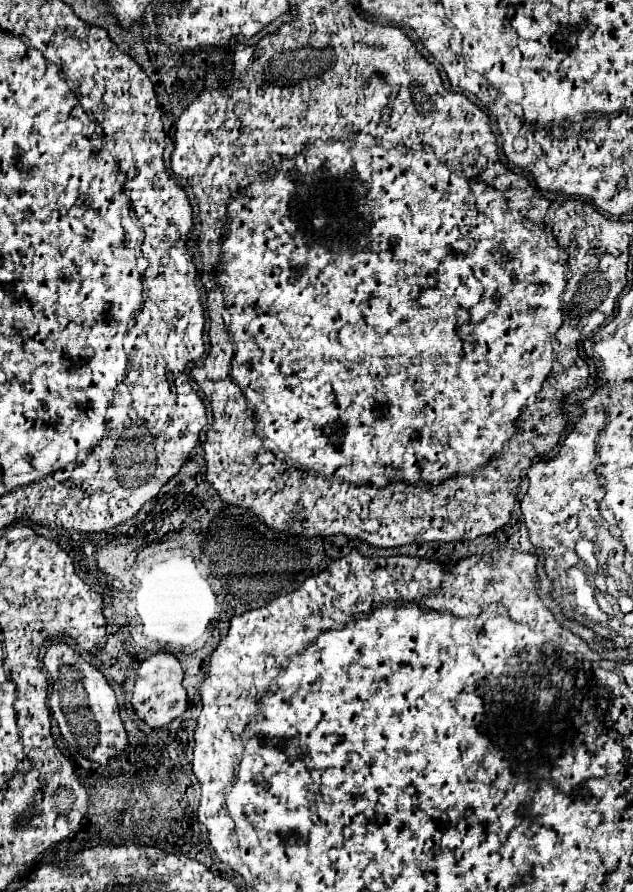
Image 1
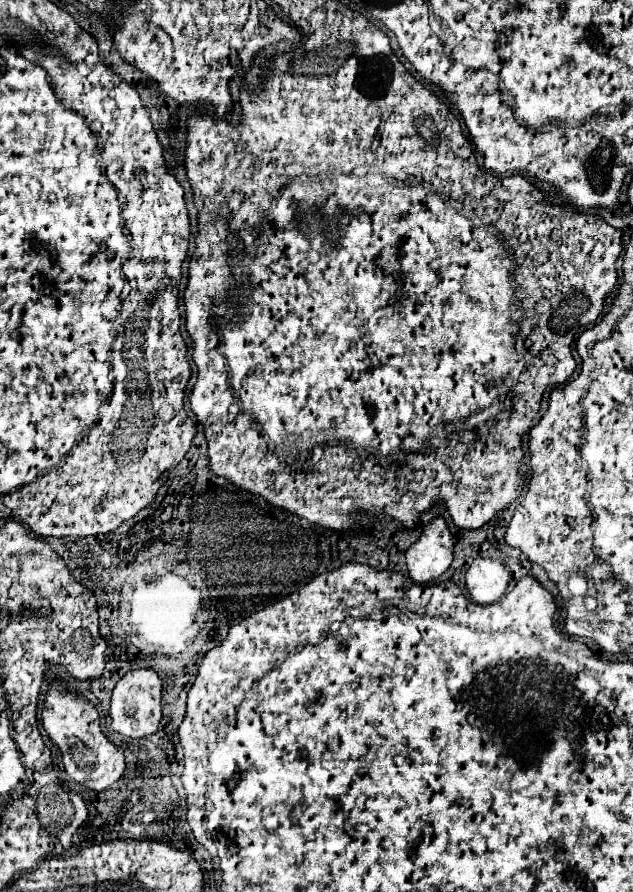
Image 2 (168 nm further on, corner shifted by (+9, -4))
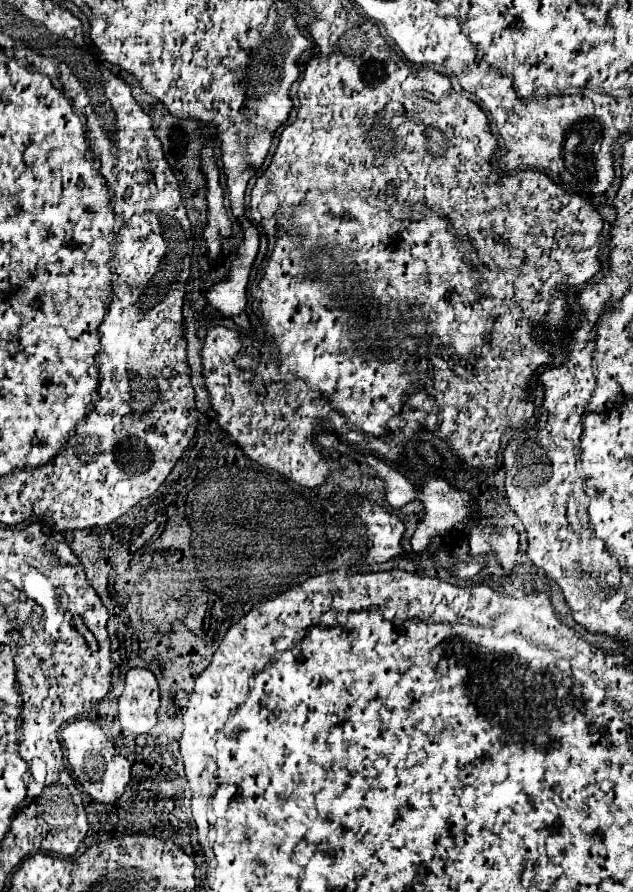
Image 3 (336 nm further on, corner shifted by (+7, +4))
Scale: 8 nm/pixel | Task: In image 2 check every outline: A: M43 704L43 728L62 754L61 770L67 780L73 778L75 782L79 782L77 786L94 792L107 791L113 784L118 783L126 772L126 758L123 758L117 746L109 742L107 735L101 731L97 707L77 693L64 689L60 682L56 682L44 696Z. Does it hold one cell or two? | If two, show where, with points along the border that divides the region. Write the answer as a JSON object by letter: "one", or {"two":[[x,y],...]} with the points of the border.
{"A":"one"}

